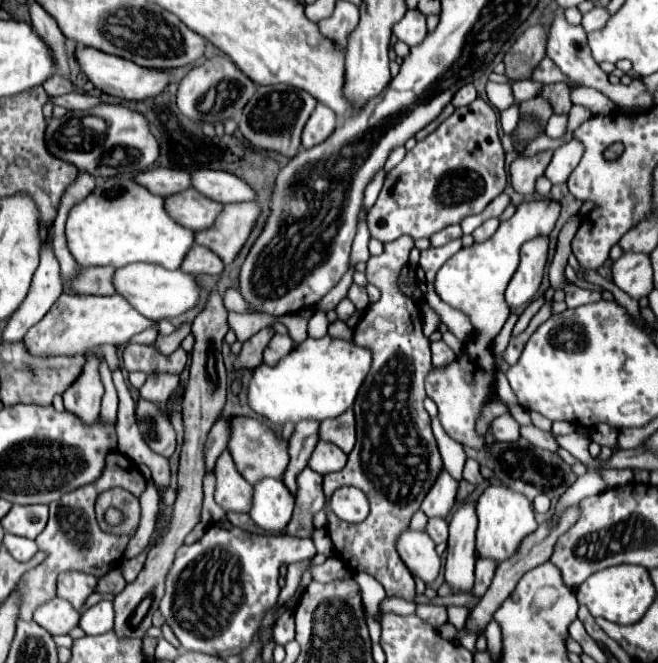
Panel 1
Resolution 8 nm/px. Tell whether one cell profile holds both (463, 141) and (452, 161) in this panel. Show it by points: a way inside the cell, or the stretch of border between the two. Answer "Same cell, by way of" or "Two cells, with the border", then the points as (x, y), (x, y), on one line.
Same cell, by way of (459, 152)

